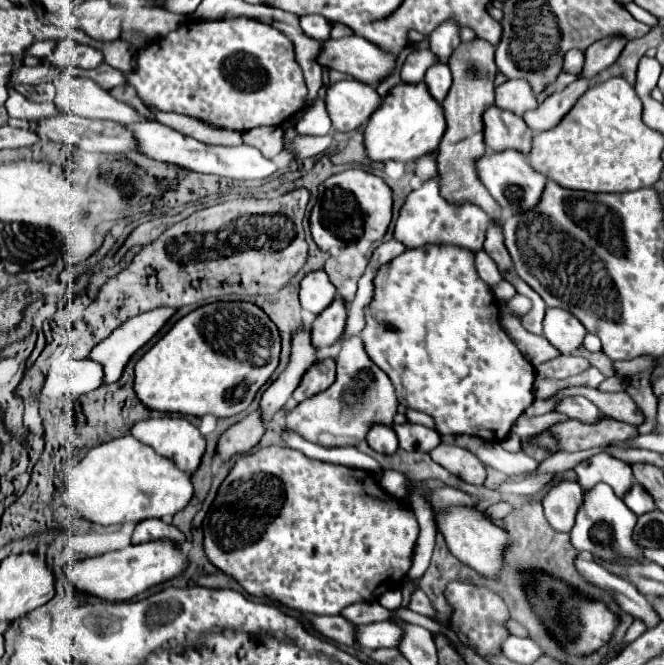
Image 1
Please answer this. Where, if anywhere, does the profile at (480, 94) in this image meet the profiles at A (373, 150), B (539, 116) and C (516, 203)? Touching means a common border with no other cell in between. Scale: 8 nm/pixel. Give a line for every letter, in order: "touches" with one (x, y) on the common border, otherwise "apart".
A: touches (445, 128)
B: apart
C: touches (486, 187)

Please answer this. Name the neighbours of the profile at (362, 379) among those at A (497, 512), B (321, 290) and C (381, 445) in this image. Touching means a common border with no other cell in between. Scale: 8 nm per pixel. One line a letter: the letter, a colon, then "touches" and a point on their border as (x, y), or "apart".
A: apart
B: apart
C: touches (376, 423)

